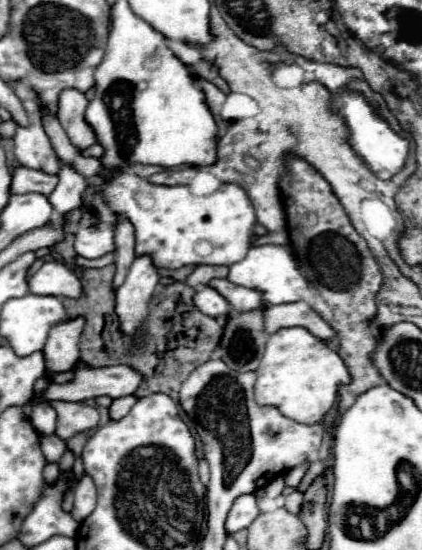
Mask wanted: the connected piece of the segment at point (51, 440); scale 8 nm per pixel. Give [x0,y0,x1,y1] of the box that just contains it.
[39,435,67,463]

